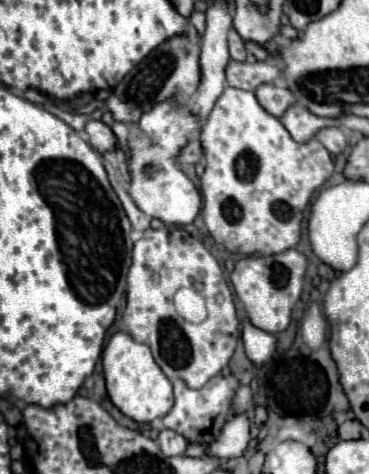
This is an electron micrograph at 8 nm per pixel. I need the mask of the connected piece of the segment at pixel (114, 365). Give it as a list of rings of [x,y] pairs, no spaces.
[[[116,332],[108,340],[102,352],[102,366],[104,366],[106,390],[112,404],[134,422],[148,424],[156,418],[164,418],[174,406],[172,384],[154,362],[150,348],[146,344],[134,342],[126,332]]]

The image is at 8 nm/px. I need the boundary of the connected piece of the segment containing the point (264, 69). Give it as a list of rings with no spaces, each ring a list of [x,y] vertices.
[[[230,60],[226,66],[226,84],[242,90],[256,90],[260,84],[280,78],[282,72],[272,62],[238,62]]]

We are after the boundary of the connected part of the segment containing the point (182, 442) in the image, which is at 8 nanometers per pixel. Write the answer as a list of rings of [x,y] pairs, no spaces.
[[[164,428],[158,432],[158,446],[166,456],[180,456],[186,452],[188,442],[178,432]]]

